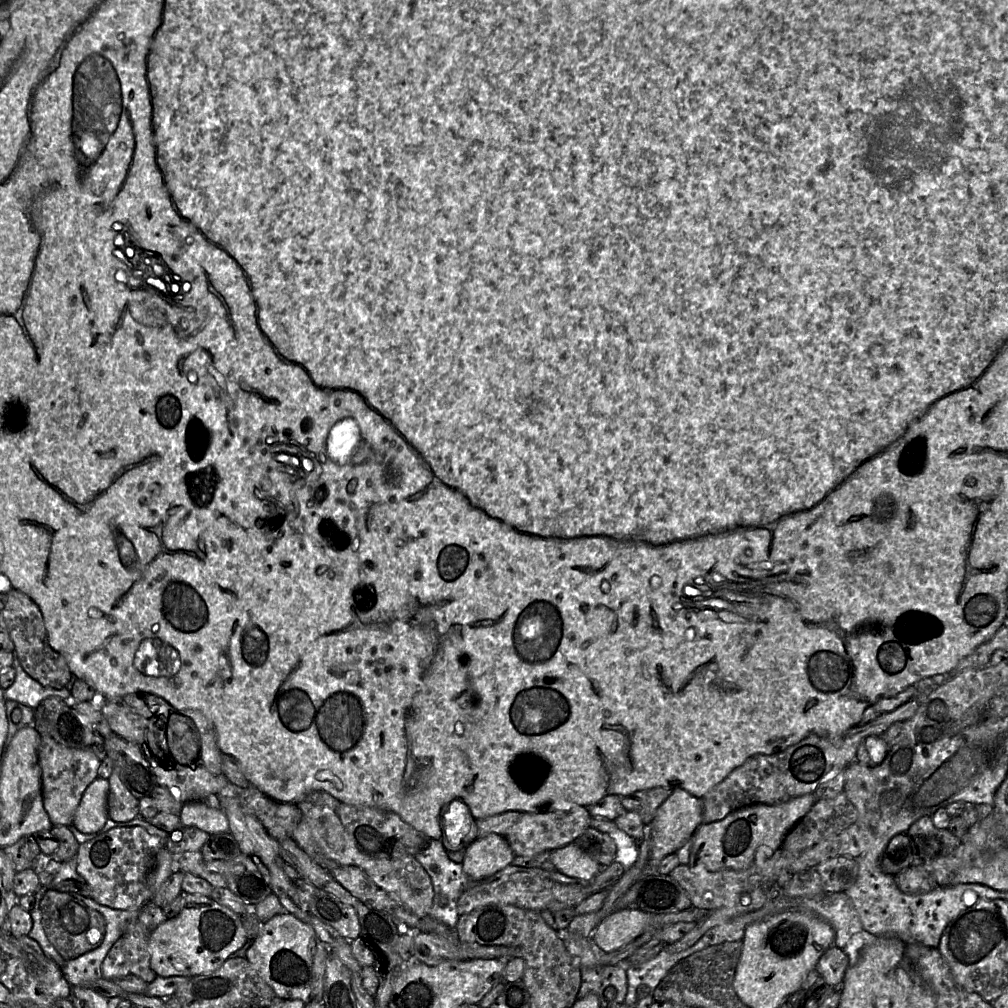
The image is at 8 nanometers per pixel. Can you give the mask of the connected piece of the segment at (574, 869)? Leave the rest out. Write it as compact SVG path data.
M573 842L552 850L549 856L556 871L580 882L590 882L602 867Z

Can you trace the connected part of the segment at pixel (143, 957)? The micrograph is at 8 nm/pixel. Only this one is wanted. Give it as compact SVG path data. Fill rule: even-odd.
M137 920L123 934L125 936L125 951L130 960L130 974L138 976L148 984L157 977L150 967L148 951L150 933L151 931Z

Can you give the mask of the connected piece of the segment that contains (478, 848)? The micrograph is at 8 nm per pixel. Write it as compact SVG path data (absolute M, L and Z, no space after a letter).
M493 833L475 839L466 847L462 867L471 879L481 881L510 865L514 857L505 837Z

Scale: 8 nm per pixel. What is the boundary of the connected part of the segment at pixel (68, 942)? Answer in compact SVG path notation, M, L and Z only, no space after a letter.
M49 891L40 902L42 926L56 951L65 960L71 960L95 949L106 932L104 916L90 907L78 894Z

